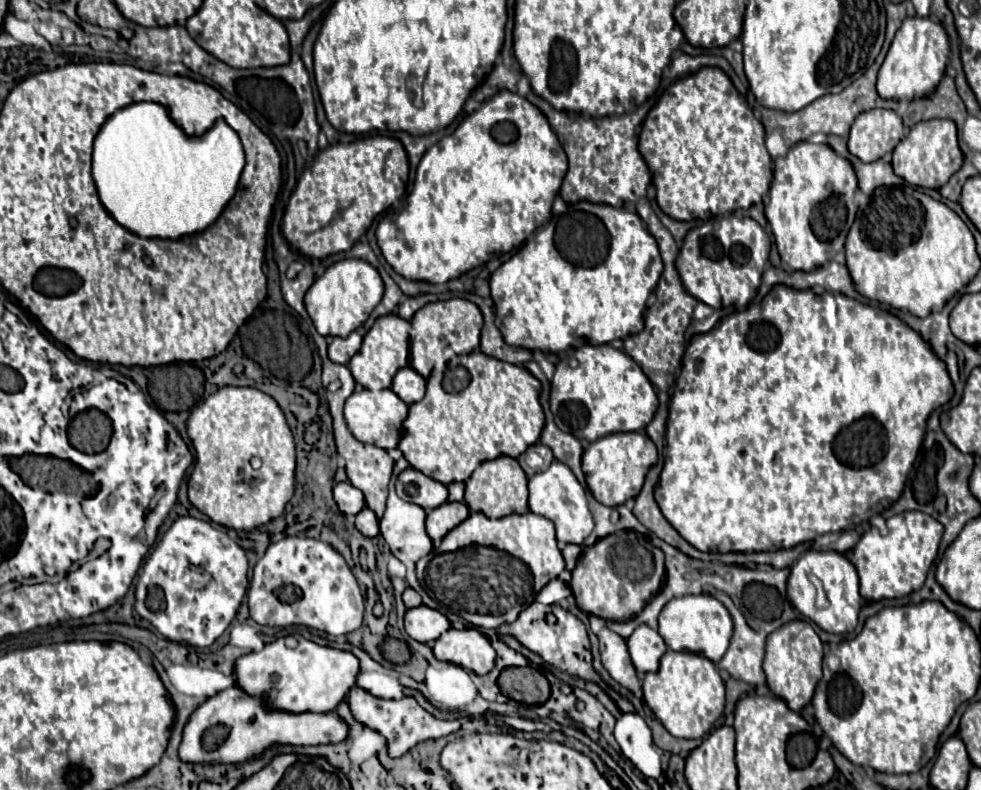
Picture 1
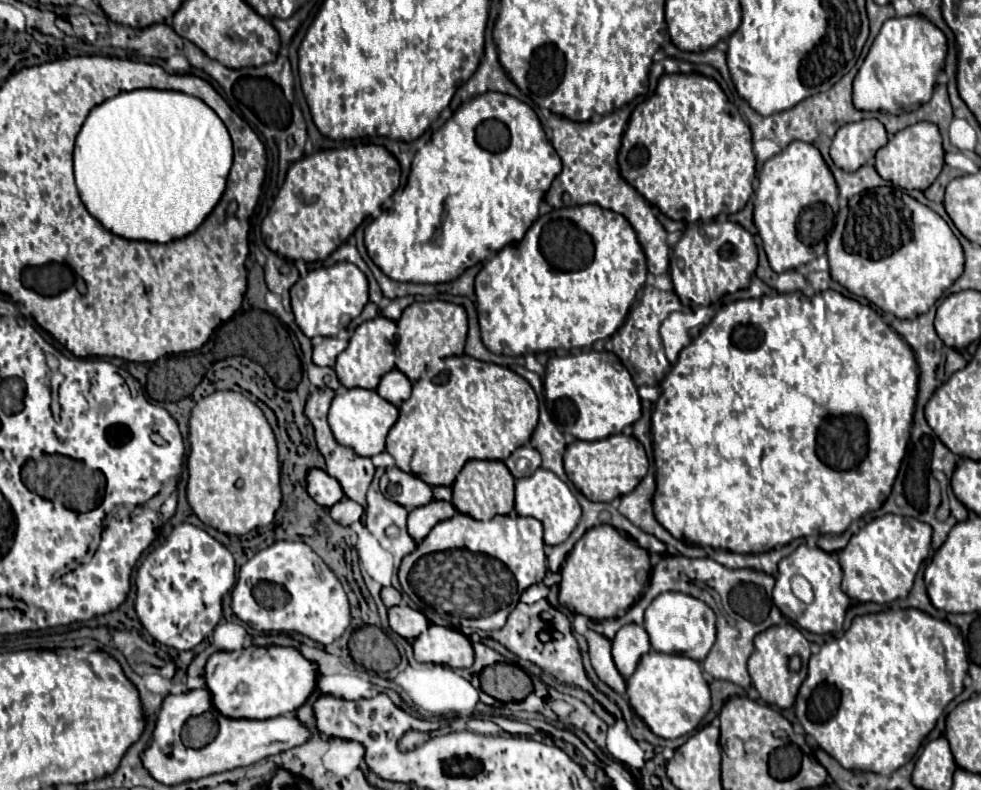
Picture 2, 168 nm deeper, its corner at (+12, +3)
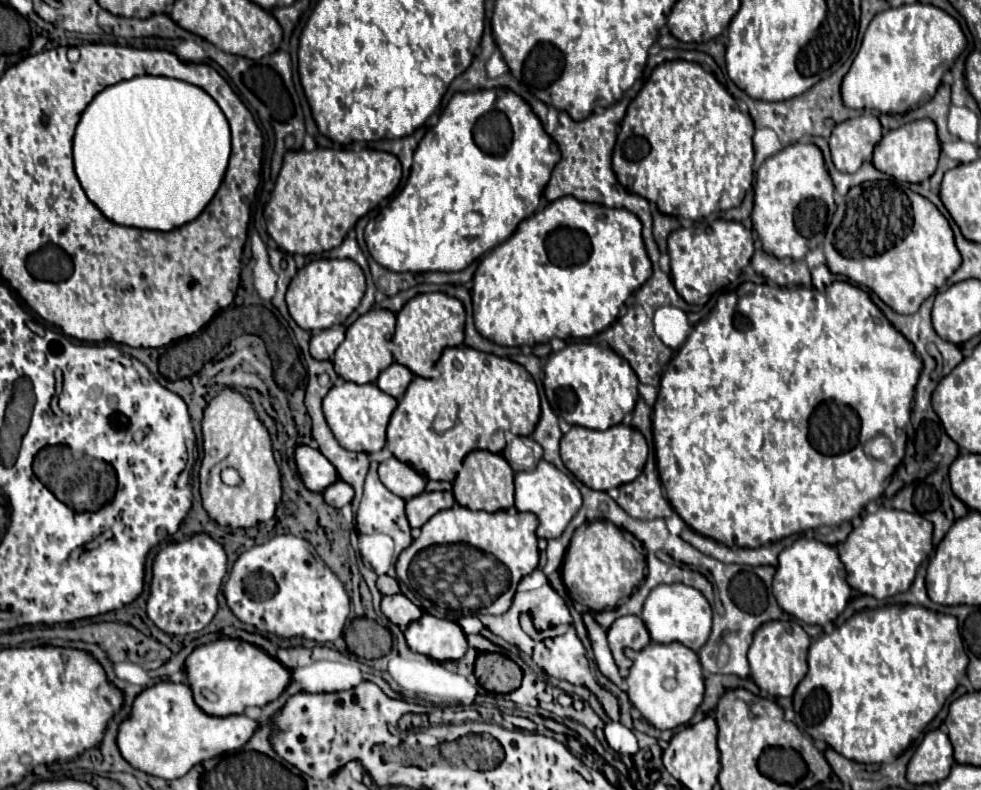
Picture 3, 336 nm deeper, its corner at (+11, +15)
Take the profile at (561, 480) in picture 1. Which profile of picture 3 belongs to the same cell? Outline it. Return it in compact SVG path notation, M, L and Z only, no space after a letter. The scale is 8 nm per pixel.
M540 460L538 466L530 472L518 472L514 476L514 484L516 484L516 508L520 512L532 512L540 520L536 528L538 538L546 538L546 540L558 538L582 506L582 496L580 490L574 486L574 482L546 460Z

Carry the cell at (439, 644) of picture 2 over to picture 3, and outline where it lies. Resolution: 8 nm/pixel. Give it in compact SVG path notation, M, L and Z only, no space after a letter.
M422 614L420 620L414 620L412 624L408 624L408 628L404 630L404 636L406 636L406 644L410 650L424 654L436 662L460 660L466 654L466 646L468 646L462 628L456 622L440 620L440 618L434 618L430 614Z

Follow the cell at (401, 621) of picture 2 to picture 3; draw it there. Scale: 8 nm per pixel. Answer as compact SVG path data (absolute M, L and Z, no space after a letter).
M392 594L392 596L382 596L382 614L400 626L402 630L412 622L422 616L422 610L414 606L404 594Z

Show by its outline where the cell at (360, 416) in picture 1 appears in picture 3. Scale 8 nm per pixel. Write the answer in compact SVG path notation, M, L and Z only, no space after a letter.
M340 380L336 382L326 398L322 400L322 412L324 418L334 434L334 438L340 442L342 448L350 452L380 452L386 444L386 426L390 420L390 414L396 408L396 398L388 396L386 392L380 392L376 384L354 384Z

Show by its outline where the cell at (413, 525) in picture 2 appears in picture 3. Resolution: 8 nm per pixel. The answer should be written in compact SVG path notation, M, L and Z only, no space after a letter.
M422 492L420 496L414 496L406 500L406 516L412 528L420 528L426 524L436 512L452 508L454 506L452 492Z

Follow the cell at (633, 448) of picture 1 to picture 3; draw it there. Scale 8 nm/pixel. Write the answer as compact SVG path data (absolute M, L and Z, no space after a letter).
M624 424L612 426L604 432L584 426L572 426L570 432L566 432L560 440L560 456L564 466L588 488L610 490L628 484L636 476L640 476L648 456L648 446L644 436L636 428L628 428Z

